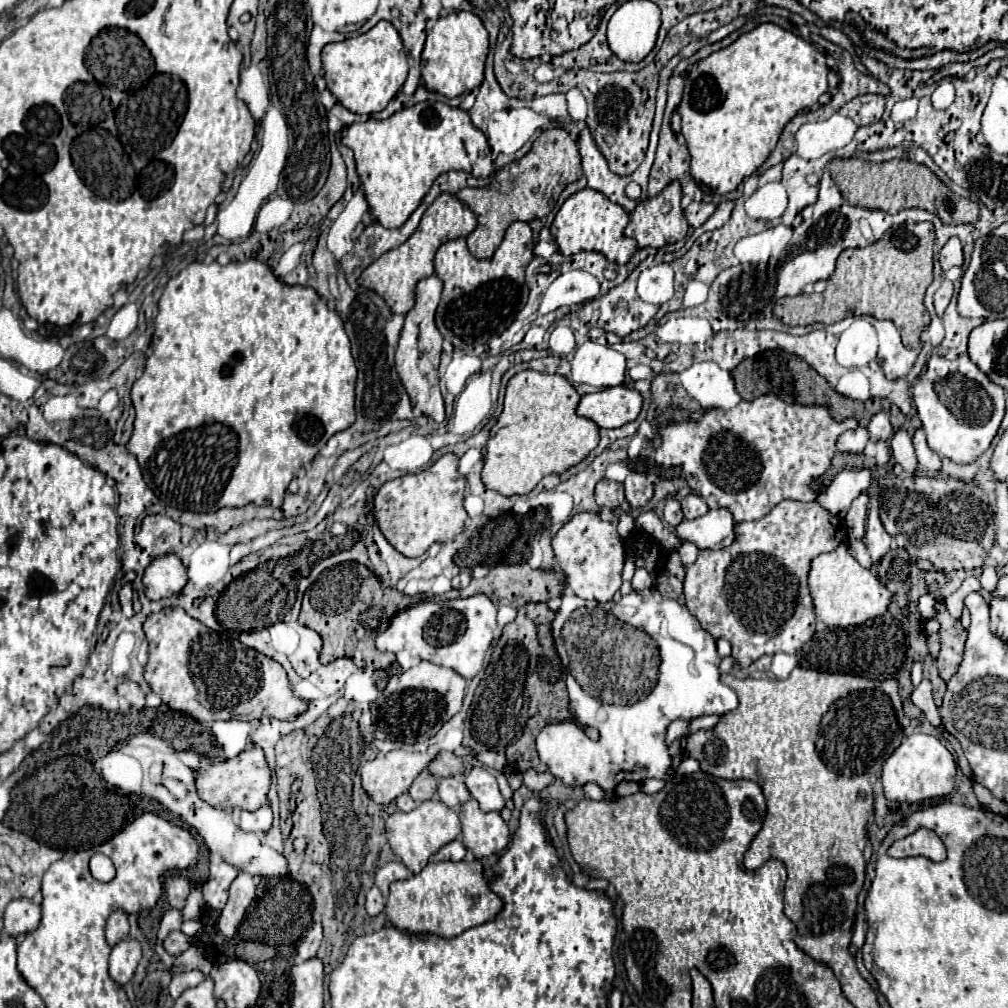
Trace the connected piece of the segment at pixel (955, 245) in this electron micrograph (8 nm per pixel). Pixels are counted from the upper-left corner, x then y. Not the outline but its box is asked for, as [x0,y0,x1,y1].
[938,237,962,271]

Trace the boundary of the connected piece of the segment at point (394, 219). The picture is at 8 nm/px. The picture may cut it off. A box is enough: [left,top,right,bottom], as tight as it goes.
[342,103,494,229]

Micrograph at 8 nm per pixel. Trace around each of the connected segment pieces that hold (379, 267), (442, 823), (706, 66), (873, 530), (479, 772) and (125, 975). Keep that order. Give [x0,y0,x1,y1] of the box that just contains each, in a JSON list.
[[360,193,476,313],[386,799,460,873],[678,23,828,195],[868,503,892,561],[464,767,504,811],[110,937,142,985]]

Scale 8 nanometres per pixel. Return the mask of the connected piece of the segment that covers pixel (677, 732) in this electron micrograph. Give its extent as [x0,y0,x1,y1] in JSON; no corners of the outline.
[666,719,688,745]

